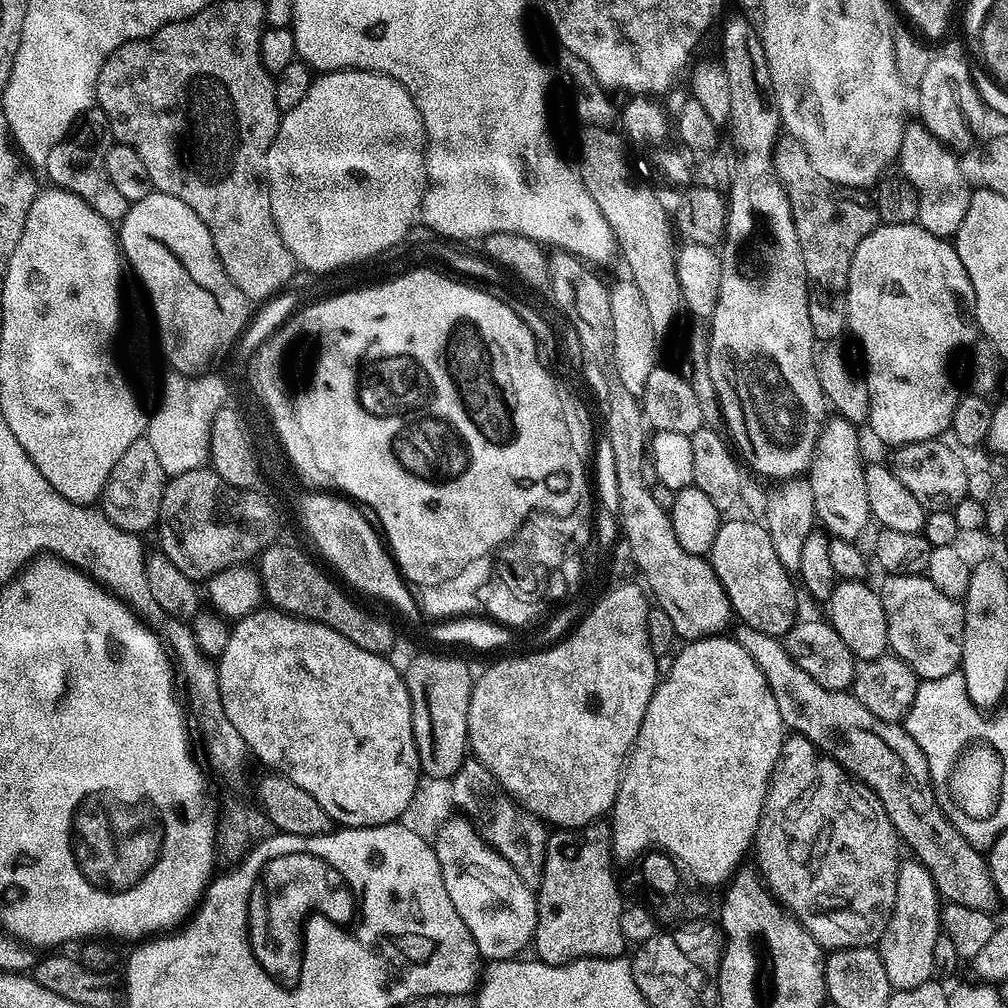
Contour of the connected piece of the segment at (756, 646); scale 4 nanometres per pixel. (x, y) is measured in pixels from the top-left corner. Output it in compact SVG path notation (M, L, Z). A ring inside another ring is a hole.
M737 623L731 629L730 636L758 662L758 670L766 678L770 686L770 694L773 694L778 705L778 712L782 716L785 729L804 736L817 749L838 762L860 783L872 790L875 796L883 804L887 816L894 826L897 837L914 851L911 852L915 859L922 862L928 870L931 877L934 878L934 884L937 892L943 901L949 904L967 906L970 909L982 909L991 911L994 902L997 903L998 897L993 879L989 876L988 862L985 855L957 829L948 816L942 810L937 801L936 792L932 786L932 774L929 770L929 763L926 762L926 756L922 753L922 748L914 742L908 731L903 728L901 723L888 723L882 718L875 717L866 706L858 702L851 691L832 691L826 690L826 686L818 686L794 658L790 658L788 651L784 649L783 639L775 636L762 634L762 630L754 630L754 626L749 624Z

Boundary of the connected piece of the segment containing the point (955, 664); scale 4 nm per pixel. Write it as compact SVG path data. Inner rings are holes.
M889 576L878 584L882 610L886 610L886 634L891 655L898 657L902 662L914 670L920 680L946 678L946 674L957 671L962 658L962 634L964 633L964 605L954 598L946 598L934 582L922 576Z

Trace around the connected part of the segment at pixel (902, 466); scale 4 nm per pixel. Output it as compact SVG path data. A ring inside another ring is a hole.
M933 438L901 444L893 451L896 453L890 459L892 473L898 478L898 482L902 482L902 486L906 486L906 490L910 490L910 494L914 494L914 498L918 498L920 505L928 512L951 510L968 495L966 482L969 465L964 465L963 458L959 456L961 453L951 443L948 445L944 442L943 439Z

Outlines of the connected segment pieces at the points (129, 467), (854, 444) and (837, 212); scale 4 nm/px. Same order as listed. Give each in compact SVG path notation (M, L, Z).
M146 438L138 439L134 442L134 446L129 446L126 454L122 454L122 458L118 458L118 462L114 462L114 470L110 470L110 478L104 487L102 511L110 518L110 522L114 522L114 526L127 532L144 534L147 528L152 530L157 527L165 483L166 477L162 465L158 462L158 457L154 454L154 446L150 446Z
M829 419L816 444L816 456L806 476L809 486L814 490L817 521L825 524L835 539L853 542L859 541L859 536L867 530L872 520L870 502L866 499L866 460L860 457L860 436L856 432L859 432L857 425L848 420Z
M781 135L772 151L774 170L782 182L788 195L790 210L794 218L794 230L798 234L798 246L802 250L802 262L806 266L808 279L808 309L810 310L810 326L813 337L820 342L836 342L848 328L848 275L850 262L854 258L854 250L858 250L858 242L866 238L880 224L880 215L875 203L863 204L855 200L853 189L843 188L840 184L830 182L830 178L822 178L818 170L810 162L806 150L793 136Z

